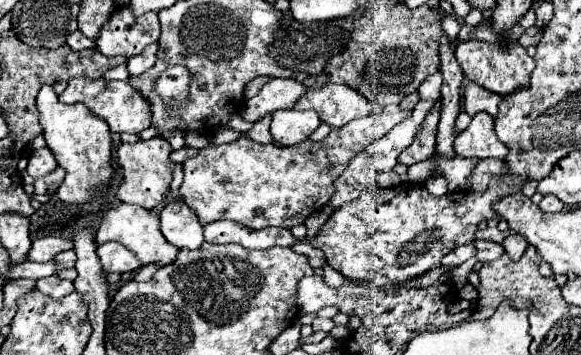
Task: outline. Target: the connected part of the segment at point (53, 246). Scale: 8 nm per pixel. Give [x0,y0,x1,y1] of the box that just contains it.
[29,237,73,263]

